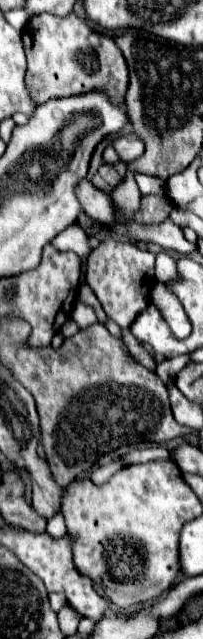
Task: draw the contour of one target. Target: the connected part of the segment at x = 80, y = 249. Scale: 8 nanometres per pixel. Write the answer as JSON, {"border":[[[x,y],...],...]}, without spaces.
{"border":[[[73,223],[71,227],[67,227],[63,233],[59,233],[53,241],[51,241],[51,245],[55,247],[55,249],[61,249],[61,251],[75,251],[79,257],[81,257],[81,261],[89,255],[89,251],[91,251],[91,247],[89,247],[89,243],[87,243],[87,235],[85,235],[85,231],[77,225],[77,223]]]}

